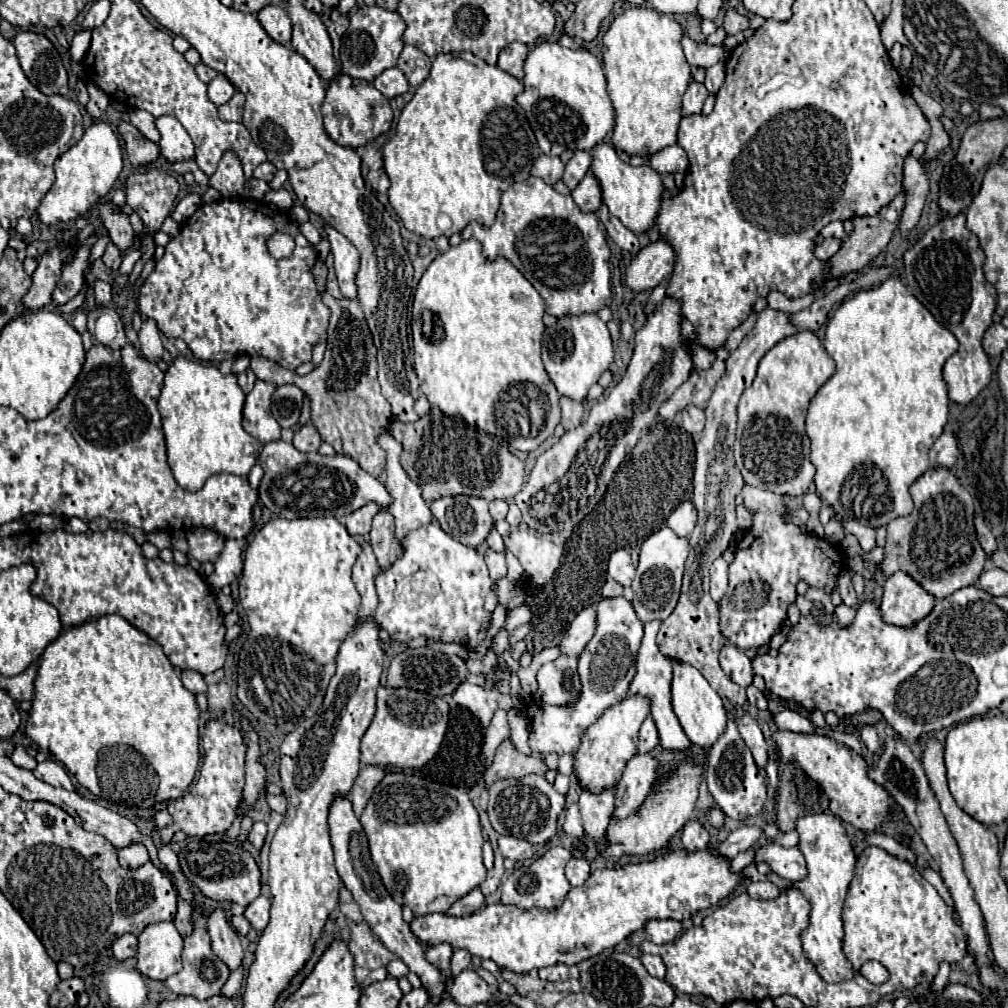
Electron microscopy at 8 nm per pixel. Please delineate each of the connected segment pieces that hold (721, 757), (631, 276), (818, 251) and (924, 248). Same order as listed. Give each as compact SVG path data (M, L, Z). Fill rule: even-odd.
M733 719L727 721L727 731L719 741L709 749L709 759L707 759L707 771L705 779L709 785L709 791L715 799L715 803L721 807L721 811L731 817L731 819L747 819L757 815L767 799L767 785L763 775L759 775L759 769L753 761L753 755L749 747L745 745L739 727Z
M655 241L639 251L639 255L627 267L627 287L631 291L647 291L657 287L673 273L675 265L675 251L669 243Z
M823 239L819 245L815 245L815 251L813 253L815 253L817 259L829 261L835 255L835 251L839 249L839 245L841 245L839 239Z
M965 213L943 217L903 255L903 271L909 291L941 321L959 341L959 349L943 365L949 399L959 405L971 403L991 381L991 365L981 347L985 329L997 305L995 289L983 277L983 253L977 237L965 227Z

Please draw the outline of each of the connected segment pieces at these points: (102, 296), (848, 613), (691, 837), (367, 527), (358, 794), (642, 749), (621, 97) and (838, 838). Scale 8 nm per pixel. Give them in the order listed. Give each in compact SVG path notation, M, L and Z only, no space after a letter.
M95 281L93 289L95 289L95 303L97 305L105 305L105 303L111 301L111 285L109 283Z
M841 604L835 607L835 614L838 618L839 625L841 627L846 627L853 622L856 615L856 609Z
M687 821L681 831L681 841L689 851L705 849L709 845L709 831L699 821Z
M369 503L369 505L365 505L365 507L357 509L357 511L353 511L353 513L347 517L347 521L345 521L347 531L349 531L351 535L363 535L363 537L367 537L369 531L371 531L371 521L373 521L373 517L375 517L379 511L385 511L385 509L387 509L387 507L383 507L383 505L379 505L379 503Z
M365 765L359 771L359 777L355 779L353 787L351 787L351 803L353 803L353 811L355 817L359 817L373 793L373 789L379 785L379 781L385 777L385 767L377 767L377 765Z
M647 717L639 729L639 753L649 753L651 749L655 749L655 745L659 743L659 737L657 737L657 729L655 729L655 723L651 717Z
M629 7L625 9L607 33L603 35L603 67L607 77L607 91L615 107L615 129L613 145L629 155L657 153L669 145L677 143L677 127L681 121L681 97L691 83L689 63L681 49L683 27L671 15L663 15L651 7Z
M831 813L799 817L795 829L799 833L797 847L803 853L807 861L807 871L809 871L805 881L795 883L795 887L799 887L805 893L805 897L811 901L811 925L803 933L805 957L809 957L809 961L817 965L819 975L829 983L849 979L853 977L853 971L841 951L841 941L844 936L841 915L847 887L853 879L853 867L855 867L855 853L853 853L851 837L845 831L841 819Z

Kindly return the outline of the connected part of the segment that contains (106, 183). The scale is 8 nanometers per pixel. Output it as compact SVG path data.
M103 121L93 123L89 129L85 129L81 141L55 161L57 179L47 195L41 199L41 205L37 209L39 219L47 225L65 225L79 215L85 215L115 185L121 167L123 153L117 133L113 133L113 129Z

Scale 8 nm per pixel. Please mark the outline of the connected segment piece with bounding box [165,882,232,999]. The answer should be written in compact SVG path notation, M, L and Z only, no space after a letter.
M189 882L189 884L191 885L191 891L195 893L195 898L202 908L202 917L198 919L198 923L197 921L195 922L193 933L183 939L183 941L185 941L185 949L183 949L183 969L181 969L179 973L171 975L171 977L165 981L165 985L167 985L167 989L171 989L171 991L177 993L177 995L193 995L193 997L197 997L197 999L207 999L207 997L211 997L211 995L221 993L221 987L225 985L225 981L227 981L227 977L229 977L229 967L227 967L219 957L215 957L215 955L211 953L207 919L213 909L221 907L225 911L227 919L230 920L232 917L230 912L231 903L227 901L217 902L207 898L202 895L195 885L191 882Z

